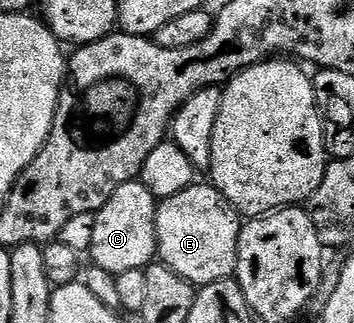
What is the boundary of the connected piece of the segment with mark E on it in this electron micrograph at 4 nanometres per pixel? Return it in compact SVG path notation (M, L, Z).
M196 182L155 209L157 256L175 275L202 286L230 280L235 274L241 217L210 183Z

